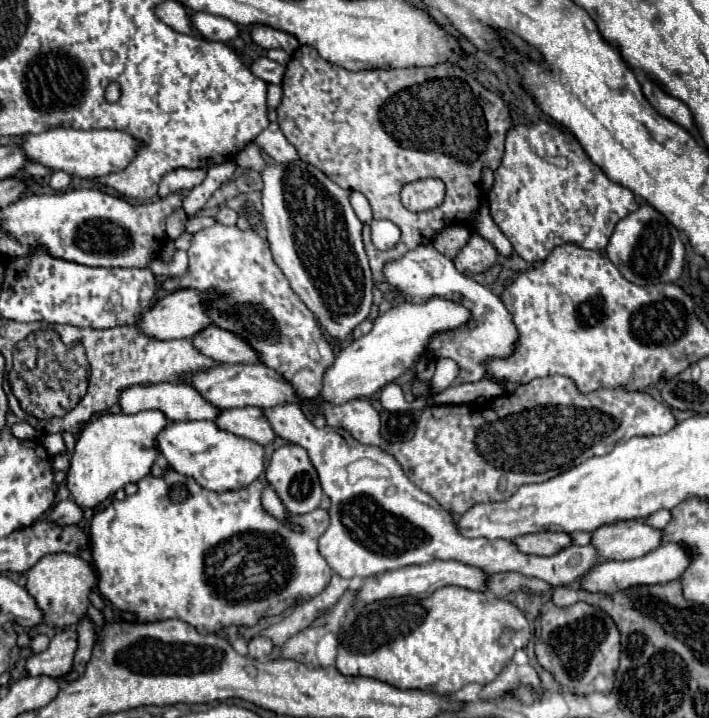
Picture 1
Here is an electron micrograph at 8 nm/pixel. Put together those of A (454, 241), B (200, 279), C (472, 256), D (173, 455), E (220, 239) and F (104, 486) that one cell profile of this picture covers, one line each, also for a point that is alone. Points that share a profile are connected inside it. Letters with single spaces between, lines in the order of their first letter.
A
B E
C
D
F

